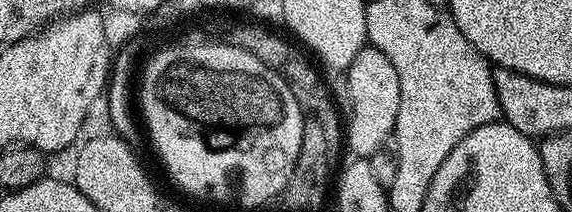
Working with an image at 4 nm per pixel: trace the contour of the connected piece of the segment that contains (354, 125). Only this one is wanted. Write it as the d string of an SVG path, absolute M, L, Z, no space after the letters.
M367 45L360 49L360 53L356 53L352 65L344 72L344 78L346 91L350 94L350 120L344 123L344 143L349 150L351 147L355 151L355 156L369 157L376 153L376 149L380 149L380 145L384 145L386 139L393 136L396 113L400 113L400 77L396 77L396 68L392 61L388 61L388 57L384 57L384 53L380 53L380 49Z

